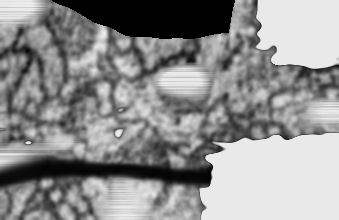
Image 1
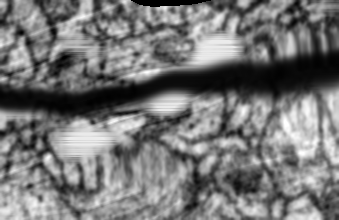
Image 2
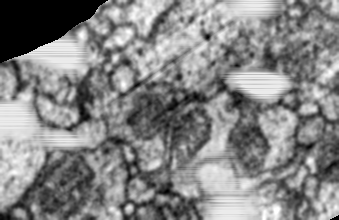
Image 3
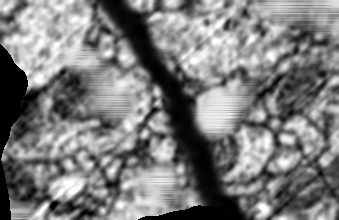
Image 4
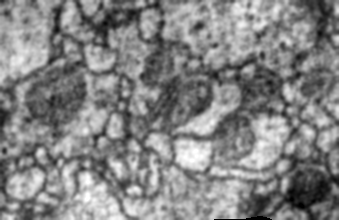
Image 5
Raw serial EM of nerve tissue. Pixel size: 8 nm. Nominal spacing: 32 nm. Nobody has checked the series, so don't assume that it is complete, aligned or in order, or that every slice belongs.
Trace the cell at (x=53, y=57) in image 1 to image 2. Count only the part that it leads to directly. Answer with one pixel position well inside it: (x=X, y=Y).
(x=34, y=22)

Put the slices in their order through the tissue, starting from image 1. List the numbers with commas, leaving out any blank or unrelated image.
1, 2, 5, 3, 4

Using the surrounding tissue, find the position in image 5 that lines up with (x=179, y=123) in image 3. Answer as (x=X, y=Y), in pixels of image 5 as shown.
(x=184, y=86)

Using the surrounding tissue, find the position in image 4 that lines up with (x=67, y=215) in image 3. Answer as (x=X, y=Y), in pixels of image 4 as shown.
(x=77, y=121)

